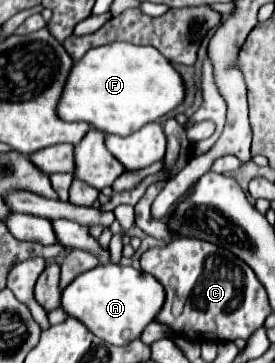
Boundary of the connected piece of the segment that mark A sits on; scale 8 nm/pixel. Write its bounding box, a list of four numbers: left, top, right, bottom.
[61,265,165,345]

